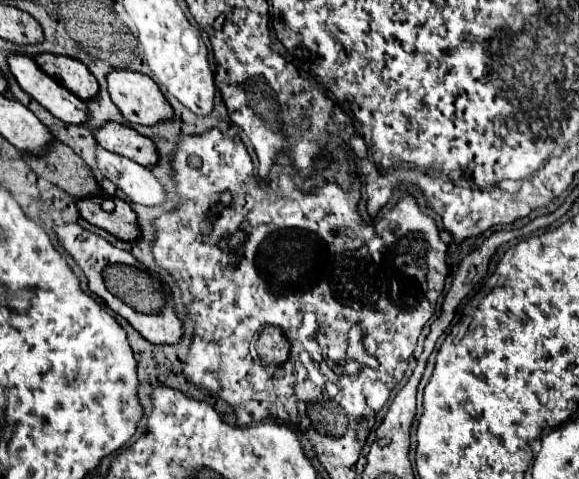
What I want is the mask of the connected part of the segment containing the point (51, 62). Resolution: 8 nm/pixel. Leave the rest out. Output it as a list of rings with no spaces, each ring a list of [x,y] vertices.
[[[38,55],[36,63],[54,79],[58,79],[66,89],[72,89],[76,97],[84,97],[84,101],[94,99],[98,95],[98,81],[96,77],[86,69],[84,63],[62,57],[62,55]]]

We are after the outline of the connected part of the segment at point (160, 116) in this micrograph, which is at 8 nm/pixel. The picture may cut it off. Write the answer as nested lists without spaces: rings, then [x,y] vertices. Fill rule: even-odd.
[[[112,71],[108,75],[108,91],[114,105],[130,123],[154,127],[162,121],[174,119],[172,105],[148,75]]]

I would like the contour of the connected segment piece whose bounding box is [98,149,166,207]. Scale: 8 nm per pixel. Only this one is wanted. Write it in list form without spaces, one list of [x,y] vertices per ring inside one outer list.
[[[98,149],[98,165],[102,173],[130,197],[132,203],[140,203],[148,207],[156,207],[164,203],[166,199],[164,187],[148,167],[142,167],[106,149]]]

